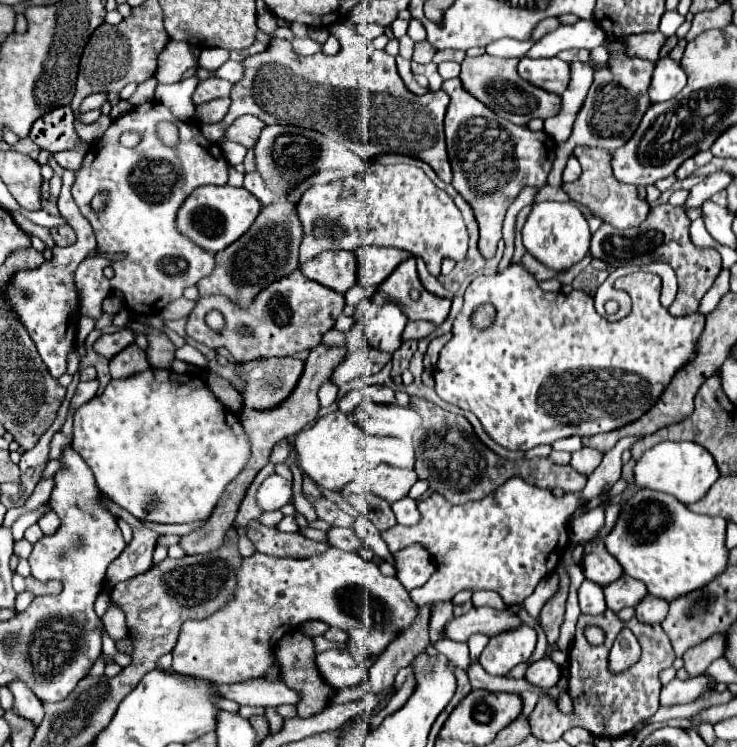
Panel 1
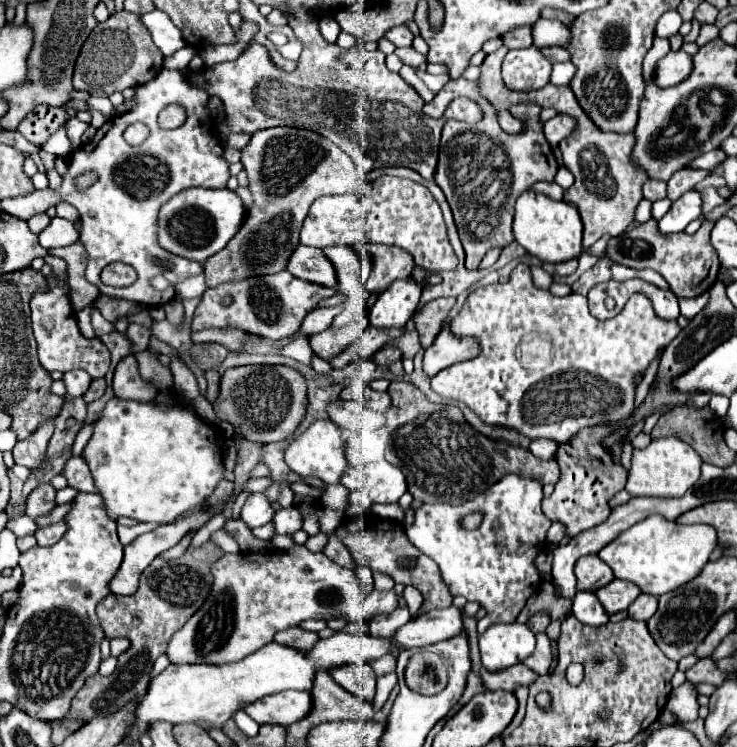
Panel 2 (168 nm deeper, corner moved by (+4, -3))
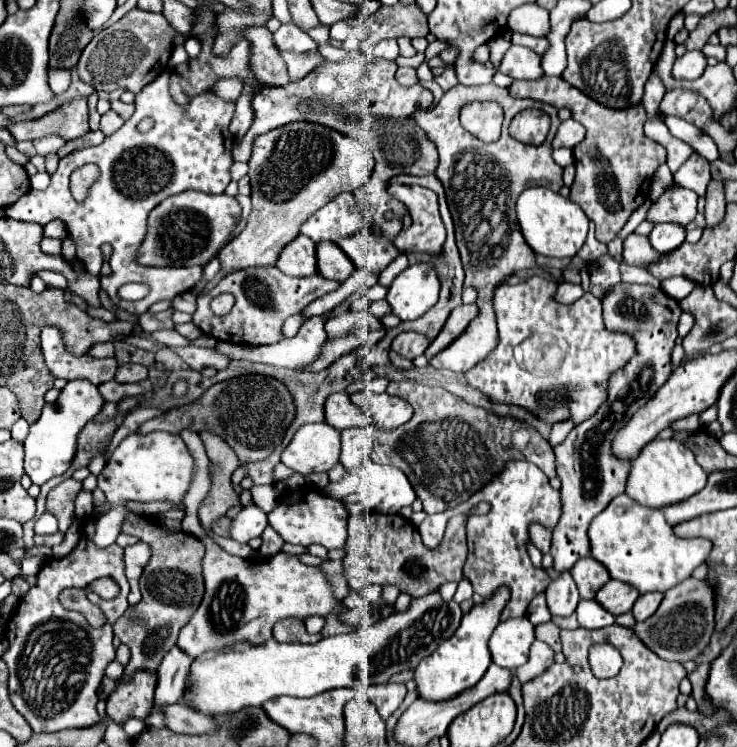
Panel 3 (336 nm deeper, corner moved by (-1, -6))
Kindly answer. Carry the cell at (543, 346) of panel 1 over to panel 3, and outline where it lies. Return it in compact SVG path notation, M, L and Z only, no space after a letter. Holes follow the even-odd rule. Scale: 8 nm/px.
M531 277L521 285L505 283L497 289L495 311L499 343L491 355L487 355L487 359L479 361L471 371L467 371L467 383L469 387L489 395L495 403L525 407L549 423L573 419L575 425L579 425L589 419L605 401L611 373L629 361L629 357L635 353L635 343L629 335L611 333L605 329L601 317L601 299L585 293L575 303L561 305L553 301L555 287L555 281ZM533 333L547 333L557 339L557 345L563 351L563 359L557 365L557 371L545 371L547 375L533 375L517 365L513 349Z

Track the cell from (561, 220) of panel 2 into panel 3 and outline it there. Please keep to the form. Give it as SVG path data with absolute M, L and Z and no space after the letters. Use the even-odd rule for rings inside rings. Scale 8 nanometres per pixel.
M529 187L517 199L517 221L527 245L547 257L575 257L587 237L589 219L583 209L571 199L545 189L545 187Z

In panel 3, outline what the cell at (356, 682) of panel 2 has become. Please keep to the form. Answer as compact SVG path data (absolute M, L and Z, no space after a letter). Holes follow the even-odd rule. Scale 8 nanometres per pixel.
M403 683L373 685L373 703L377 705L377 711L383 719L387 719L391 713L397 711L405 695L407 695L407 687Z

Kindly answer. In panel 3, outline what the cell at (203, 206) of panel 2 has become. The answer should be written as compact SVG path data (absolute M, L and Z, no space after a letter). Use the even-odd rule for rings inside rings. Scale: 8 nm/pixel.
M185 191L167 197L149 213L147 235L137 251L137 263L147 267L203 267L227 241L229 233L239 221L239 215L241 207L237 199L225 193L209 195L201 191Z

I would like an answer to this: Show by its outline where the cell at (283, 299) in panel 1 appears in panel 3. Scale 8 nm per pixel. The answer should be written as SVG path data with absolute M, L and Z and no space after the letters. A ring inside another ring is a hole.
M247 267L223 277L213 289L197 297L197 311L193 313L193 323L205 333L225 343L239 343L239 345L273 345L283 339L281 327L287 317L297 315L307 307L311 301L323 297L329 291L339 287L337 281L325 279L321 275L313 277L287 277L277 267ZM219 293L231 293L235 297L233 309L217 317L211 313L209 303Z

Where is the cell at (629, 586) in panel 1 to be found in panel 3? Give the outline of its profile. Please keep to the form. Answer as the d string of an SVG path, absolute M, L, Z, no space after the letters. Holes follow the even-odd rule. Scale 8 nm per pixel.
M607 581L595 595L595 601L605 607L613 615L621 615L631 611L633 603L637 601L639 591L623 581Z

